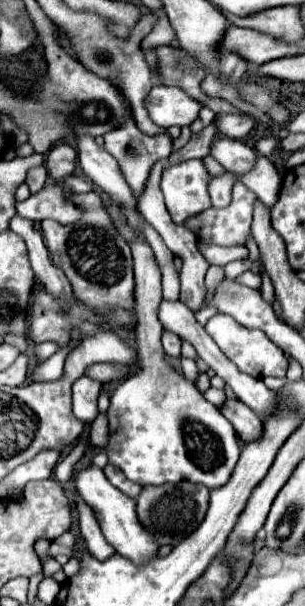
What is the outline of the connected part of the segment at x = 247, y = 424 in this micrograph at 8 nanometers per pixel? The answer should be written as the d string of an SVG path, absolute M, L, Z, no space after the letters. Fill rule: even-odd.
M226 399L226 403L220 407L222 415L234 425L238 437L242 443L252 443L262 437L262 421L248 405L244 405L238 399Z

